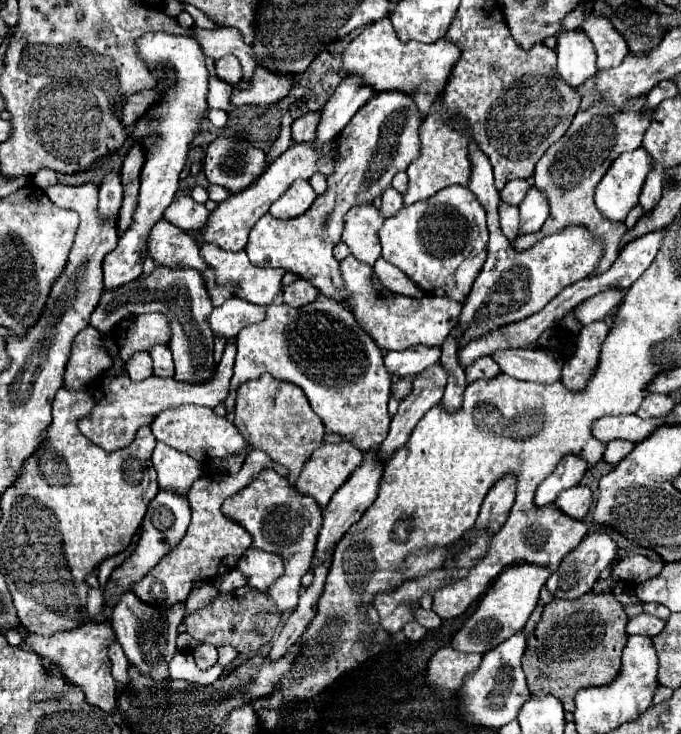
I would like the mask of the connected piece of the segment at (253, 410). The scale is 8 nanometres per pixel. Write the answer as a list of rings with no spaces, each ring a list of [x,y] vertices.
[[[262,374],[258,380],[244,382],[238,388],[234,424],[254,448],[266,452],[274,462],[290,470],[290,486],[295,485],[304,462],[322,444],[324,438],[324,424],[310,408],[302,390],[290,382],[278,382],[270,374]]]

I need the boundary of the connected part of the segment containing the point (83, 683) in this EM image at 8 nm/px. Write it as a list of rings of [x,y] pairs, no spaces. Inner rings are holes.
[[[82,624],[74,630],[66,630],[66,632],[54,632],[52,636],[40,636],[40,634],[32,634],[26,632],[24,644],[34,650],[36,654],[40,654],[42,658],[50,660],[50,664],[70,682],[78,684],[84,692],[86,692],[86,702],[92,706],[98,706],[106,712],[114,710],[114,698],[116,698],[116,682],[110,674],[110,658],[106,648],[112,644],[114,640],[114,630],[110,628],[110,624]]]

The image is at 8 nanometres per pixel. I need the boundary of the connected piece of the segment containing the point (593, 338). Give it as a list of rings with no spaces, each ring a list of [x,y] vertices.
[[[596,320],[596,322],[582,326],[576,352],[564,364],[564,370],[562,370],[562,382],[566,382],[568,388],[574,390],[574,388],[586,386],[586,378],[594,372],[598,350],[602,346],[608,330],[610,330],[610,326],[604,320]]]

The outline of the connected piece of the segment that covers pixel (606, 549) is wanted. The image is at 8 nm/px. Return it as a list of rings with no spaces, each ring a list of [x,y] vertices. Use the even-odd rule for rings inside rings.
[[[596,532],[596,534],[586,536],[570,554],[566,554],[566,558],[560,562],[556,574],[552,574],[548,578],[548,582],[546,582],[548,592],[558,600],[574,600],[574,598],[580,598],[582,594],[590,592],[594,582],[598,580],[600,572],[604,568],[608,568],[612,564],[612,560],[616,558],[616,550],[618,550],[618,546],[604,532]]]

